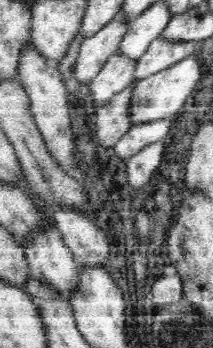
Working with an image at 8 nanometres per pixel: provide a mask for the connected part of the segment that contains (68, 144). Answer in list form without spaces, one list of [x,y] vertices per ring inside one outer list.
[[[28,43],[22,49],[17,71],[17,80],[24,86],[30,98],[30,109],[35,117],[36,126],[44,138],[48,151],[56,159],[60,167],[72,165],[76,167],[80,161],[74,157],[74,135],[70,131],[73,119],[70,111],[70,97],[66,88],[70,85],[62,81],[62,76],[56,68],[56,64],[44,56],[40,56],[37,50]]]

